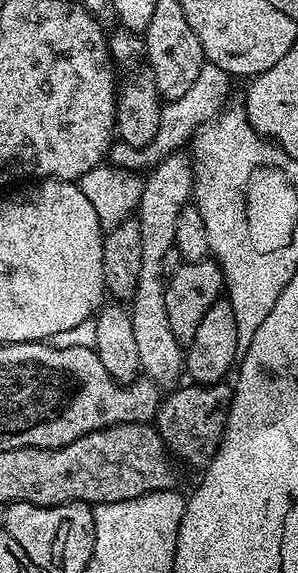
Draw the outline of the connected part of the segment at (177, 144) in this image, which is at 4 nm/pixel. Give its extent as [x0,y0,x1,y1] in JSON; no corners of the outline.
[109,62,233,173]

